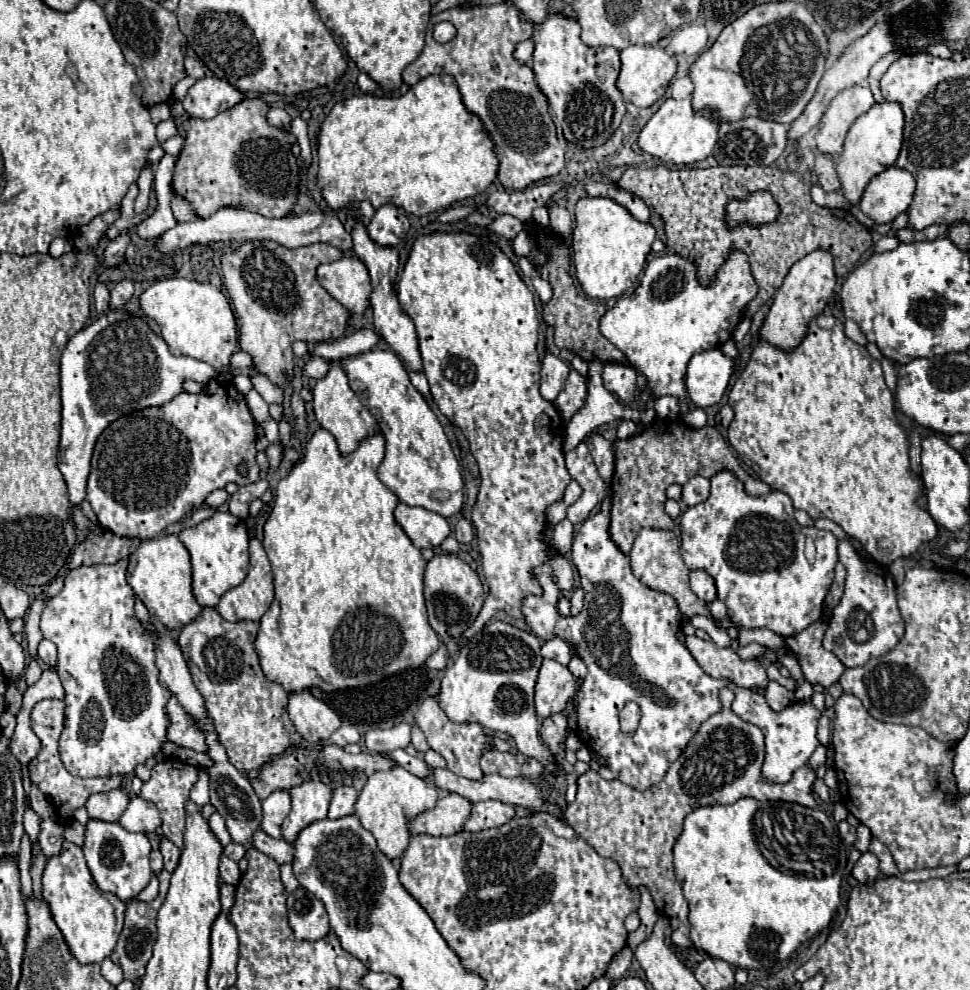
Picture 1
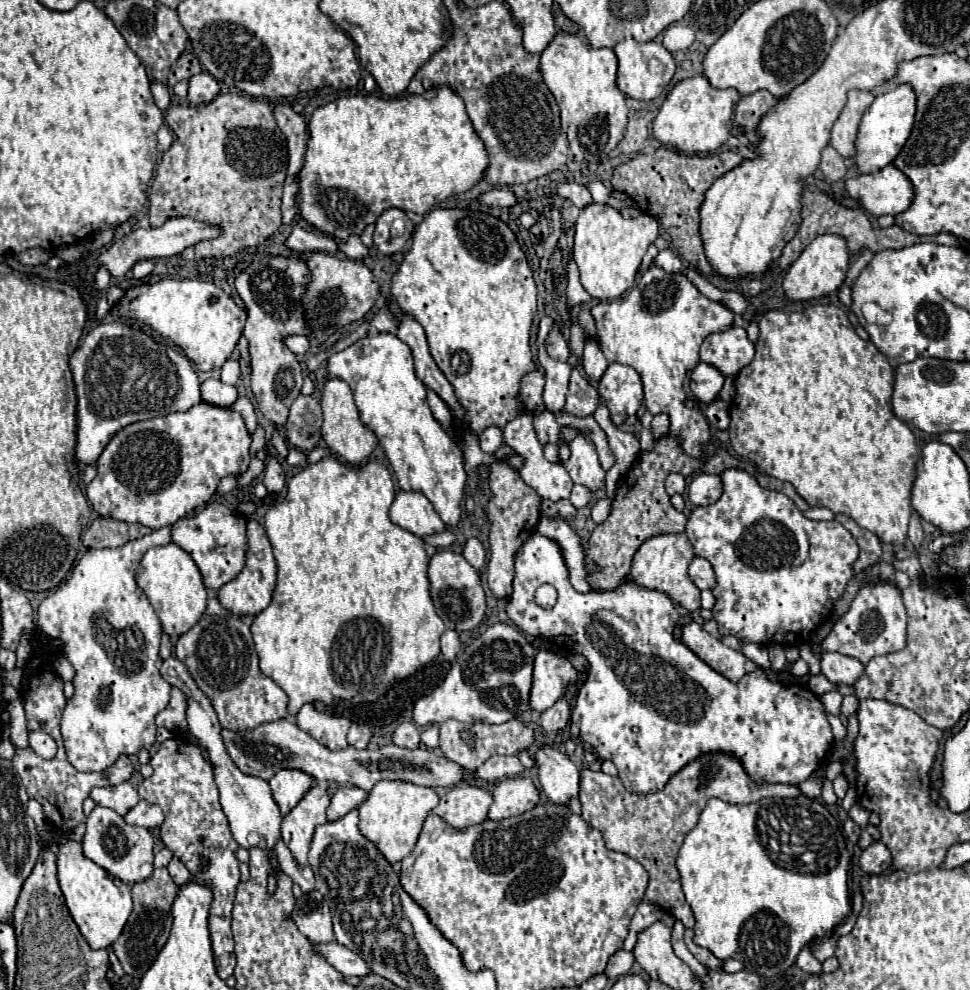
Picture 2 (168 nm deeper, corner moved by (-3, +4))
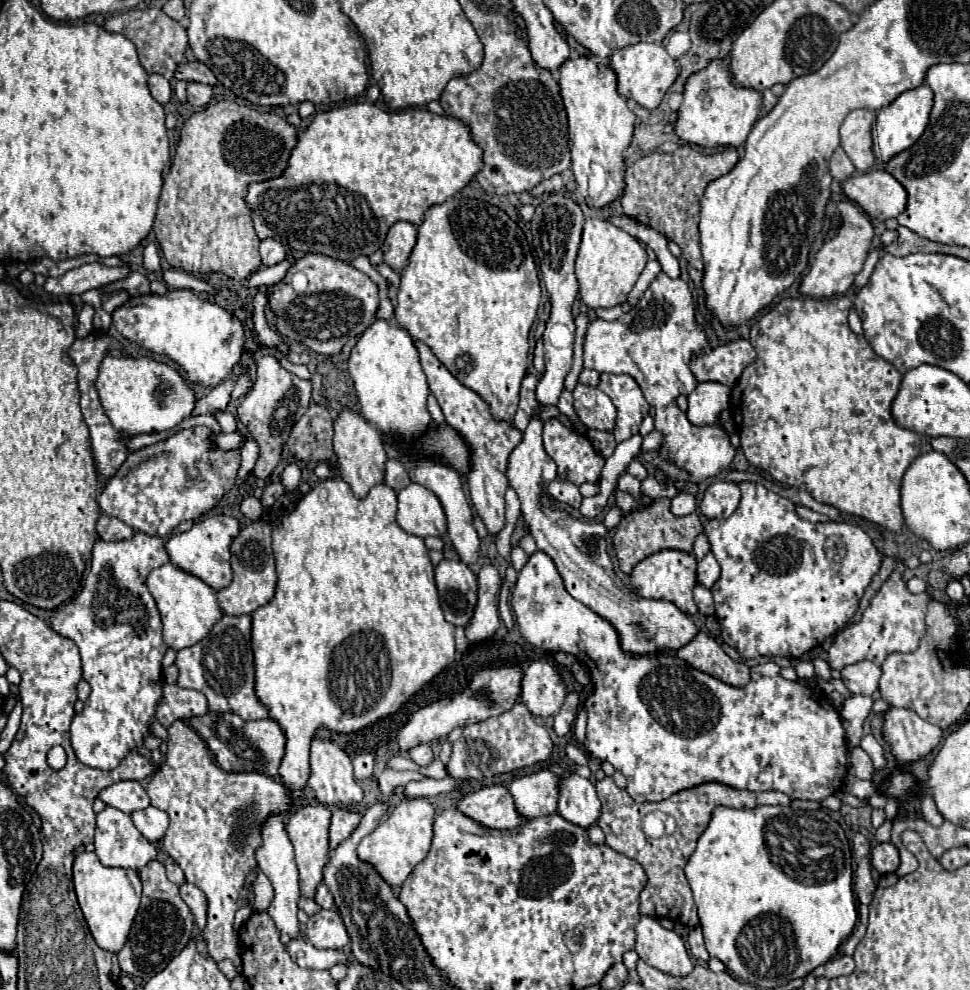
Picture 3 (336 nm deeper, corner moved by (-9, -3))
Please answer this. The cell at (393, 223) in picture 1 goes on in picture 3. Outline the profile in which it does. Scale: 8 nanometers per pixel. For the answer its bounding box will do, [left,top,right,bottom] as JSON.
[383,222,417,272]

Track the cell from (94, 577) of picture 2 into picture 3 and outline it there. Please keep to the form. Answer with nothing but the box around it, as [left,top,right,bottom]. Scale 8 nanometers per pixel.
[51,532,169,770]

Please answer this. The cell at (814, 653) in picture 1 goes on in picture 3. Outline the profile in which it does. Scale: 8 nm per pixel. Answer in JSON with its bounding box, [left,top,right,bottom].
[841,660,881,696]

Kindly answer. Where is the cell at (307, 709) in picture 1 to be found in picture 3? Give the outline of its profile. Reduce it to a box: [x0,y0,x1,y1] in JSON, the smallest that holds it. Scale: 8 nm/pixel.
[307,740,363,806]

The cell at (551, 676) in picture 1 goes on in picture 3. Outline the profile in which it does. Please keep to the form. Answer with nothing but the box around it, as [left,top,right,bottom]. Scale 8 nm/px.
[519,660,565,716]

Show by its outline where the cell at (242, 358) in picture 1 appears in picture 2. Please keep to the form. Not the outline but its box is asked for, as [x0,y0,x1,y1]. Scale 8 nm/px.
[221,359,239,385]

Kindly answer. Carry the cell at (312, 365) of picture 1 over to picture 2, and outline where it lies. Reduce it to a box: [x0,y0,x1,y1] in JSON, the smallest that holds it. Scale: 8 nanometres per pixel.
[327,333,467,525]

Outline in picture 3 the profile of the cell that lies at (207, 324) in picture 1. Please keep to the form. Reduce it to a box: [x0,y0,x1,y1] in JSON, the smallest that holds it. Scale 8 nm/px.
[111,290,245,388]

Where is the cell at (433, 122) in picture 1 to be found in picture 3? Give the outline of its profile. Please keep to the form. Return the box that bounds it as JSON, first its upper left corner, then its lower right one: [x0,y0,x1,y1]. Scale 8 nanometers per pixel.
[245,102,483,262]

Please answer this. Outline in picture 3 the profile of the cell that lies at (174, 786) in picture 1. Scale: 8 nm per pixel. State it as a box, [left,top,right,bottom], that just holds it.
[147,720,295,970]

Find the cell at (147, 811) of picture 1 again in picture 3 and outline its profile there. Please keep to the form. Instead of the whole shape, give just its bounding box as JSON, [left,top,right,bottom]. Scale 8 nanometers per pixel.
[131,806,169,842]

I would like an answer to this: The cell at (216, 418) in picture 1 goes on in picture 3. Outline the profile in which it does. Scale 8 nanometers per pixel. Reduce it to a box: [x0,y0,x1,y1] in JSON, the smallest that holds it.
[101,426,239,538]

